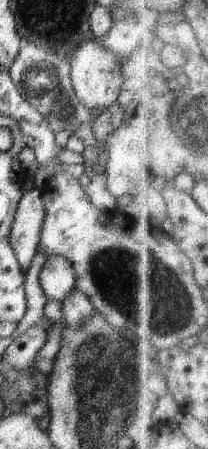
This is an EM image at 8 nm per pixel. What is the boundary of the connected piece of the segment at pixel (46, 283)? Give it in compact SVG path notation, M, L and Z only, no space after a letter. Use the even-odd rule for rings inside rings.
M50 256L40 270L39 282L47 300L64 302L76 286L76 275L72 264L62 256Z

